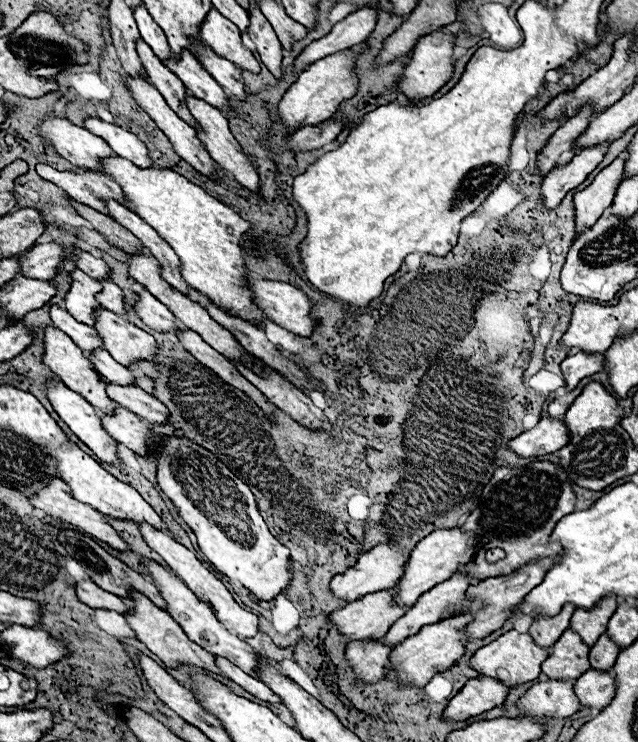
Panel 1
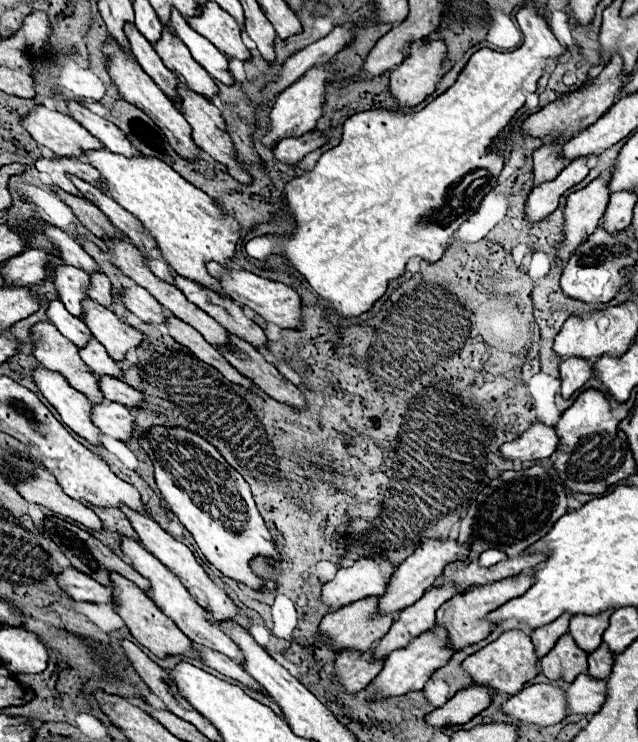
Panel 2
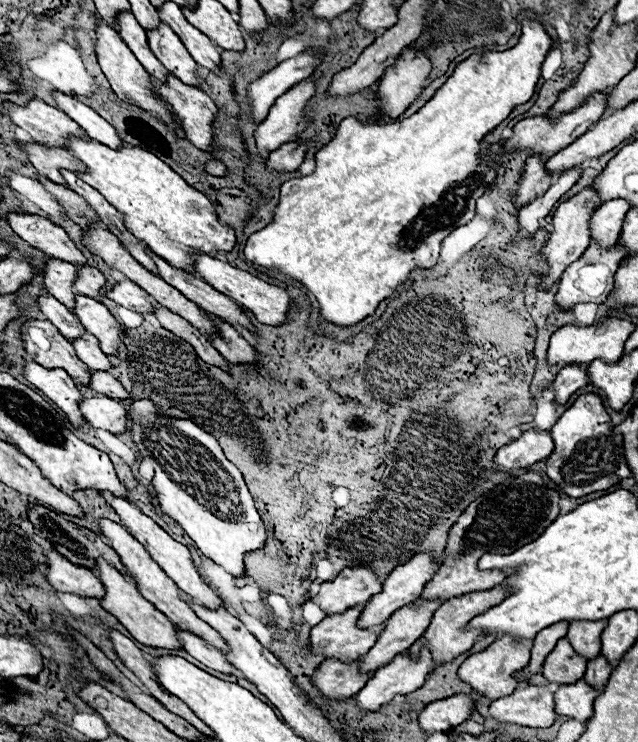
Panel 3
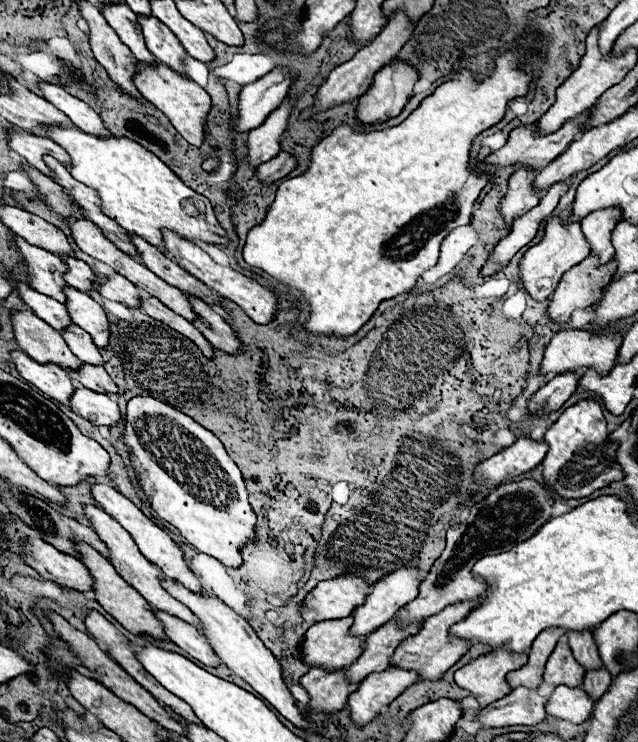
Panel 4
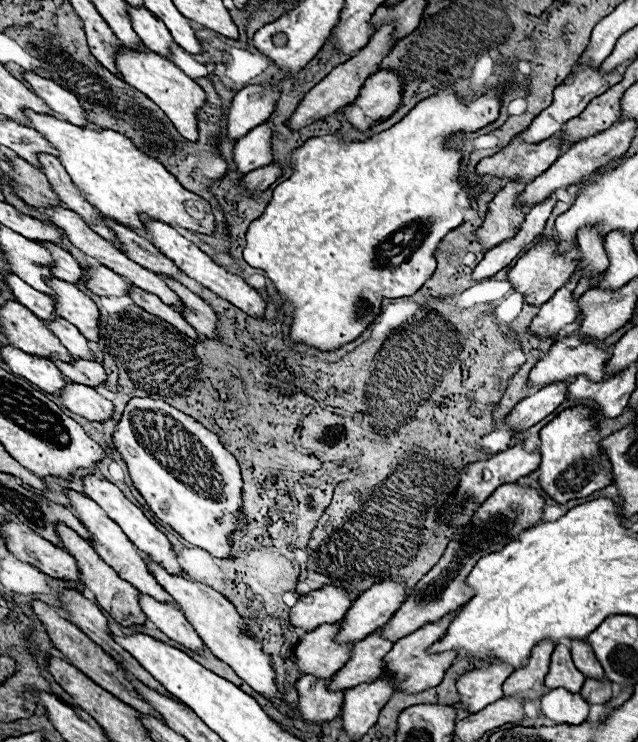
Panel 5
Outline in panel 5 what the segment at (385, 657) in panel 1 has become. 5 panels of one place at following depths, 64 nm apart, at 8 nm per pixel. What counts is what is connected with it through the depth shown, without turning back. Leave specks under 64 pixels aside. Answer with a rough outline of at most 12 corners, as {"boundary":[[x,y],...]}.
{"boundary":[[328,680],[296,682],[296,714],[324,724],[340,714],[344,690],[326,690]]}

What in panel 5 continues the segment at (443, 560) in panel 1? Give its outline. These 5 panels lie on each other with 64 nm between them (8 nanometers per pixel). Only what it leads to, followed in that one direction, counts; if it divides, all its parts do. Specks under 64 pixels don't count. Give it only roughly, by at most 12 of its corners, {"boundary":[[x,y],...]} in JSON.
{"boundary":[[402,582],[362,592],[340,622],[336,642],[364,640],[404,600]]}

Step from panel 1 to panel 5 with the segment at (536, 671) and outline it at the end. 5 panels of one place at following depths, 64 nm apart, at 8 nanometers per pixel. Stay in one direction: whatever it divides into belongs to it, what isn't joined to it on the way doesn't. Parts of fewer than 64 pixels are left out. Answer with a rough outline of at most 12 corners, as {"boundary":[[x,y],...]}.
{"boundary":[[490,662],[456,682],[460,708],[472,714],[504,696],[514,668]]}

